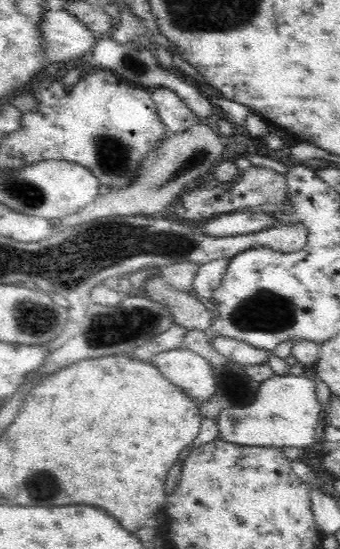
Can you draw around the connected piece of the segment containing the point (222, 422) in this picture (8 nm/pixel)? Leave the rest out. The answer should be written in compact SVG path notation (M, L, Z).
M277 375L259 385L251 405L223 409L215 419L218 435L223 441L246 446L304 448L317 444L315 428L322 407L315 394L315 381L306 375Z

